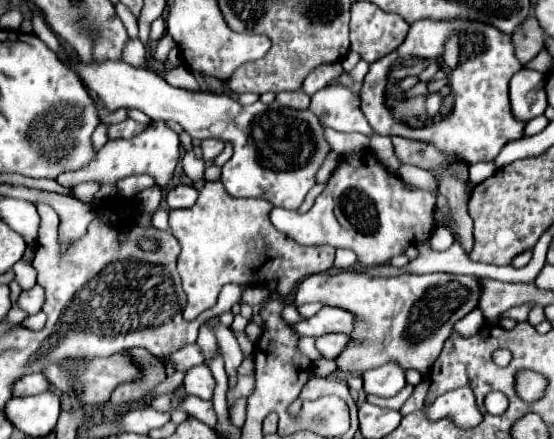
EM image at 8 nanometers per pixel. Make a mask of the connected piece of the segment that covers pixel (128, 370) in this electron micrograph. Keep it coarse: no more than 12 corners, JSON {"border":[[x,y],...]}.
{"border":[[126,355],[98,357],[84,373],[82,405],[106,403],[120,381],[138,379]]}

